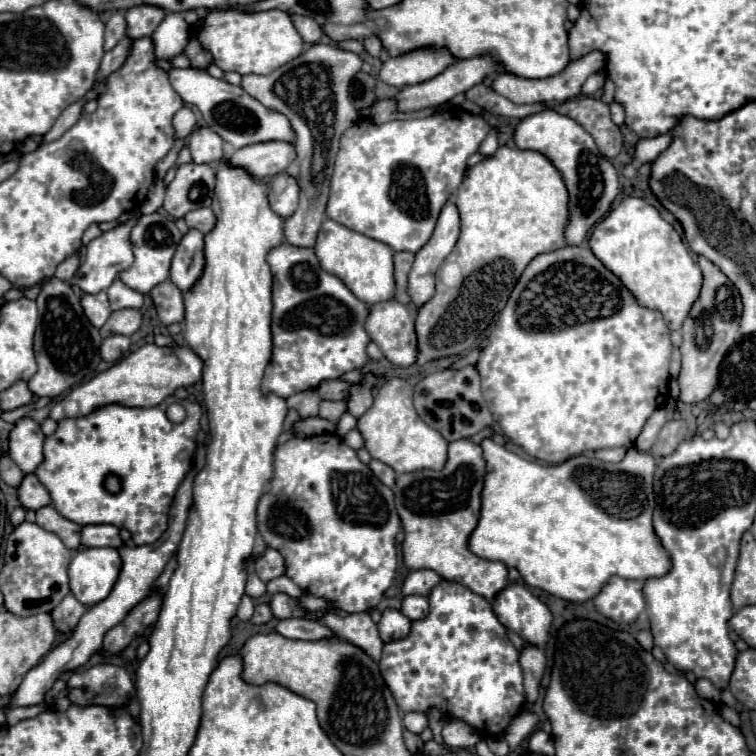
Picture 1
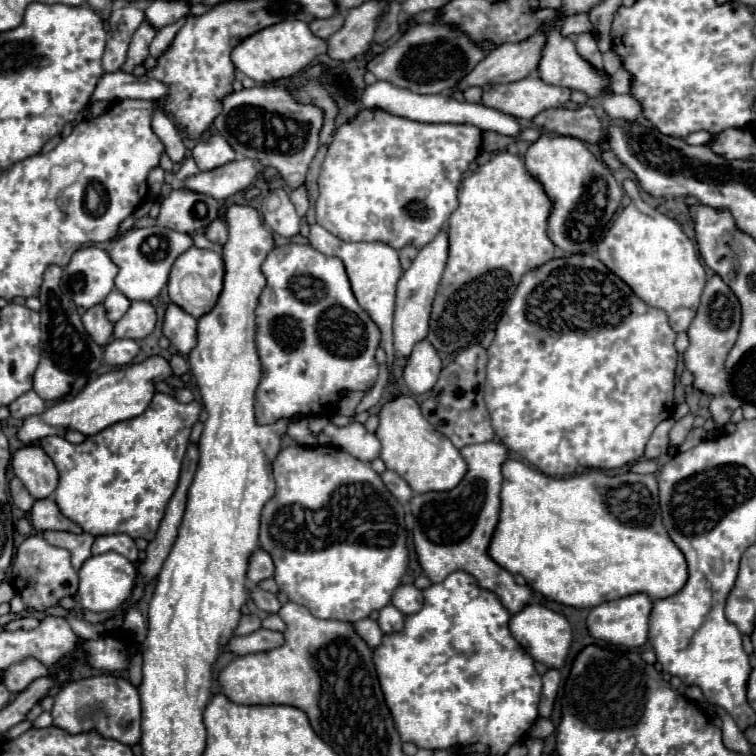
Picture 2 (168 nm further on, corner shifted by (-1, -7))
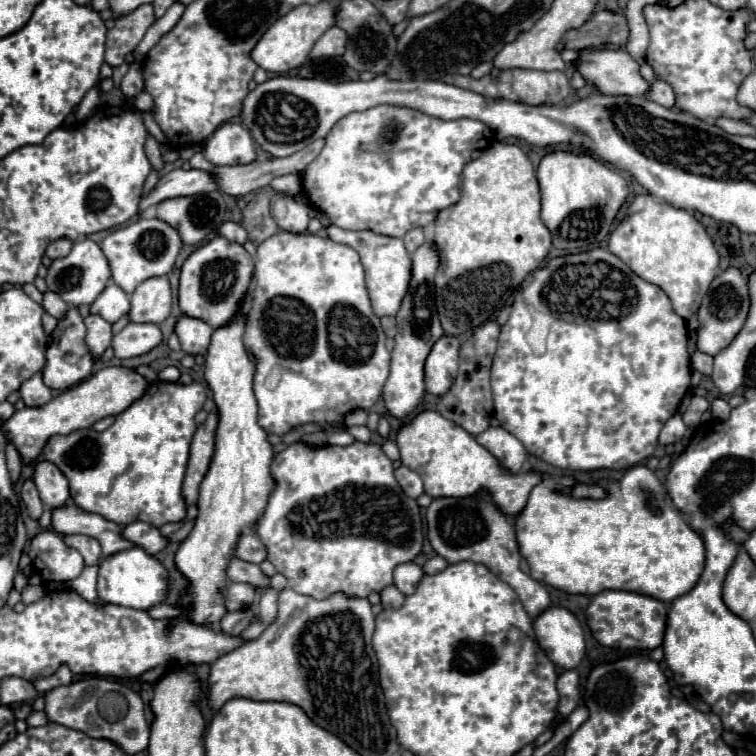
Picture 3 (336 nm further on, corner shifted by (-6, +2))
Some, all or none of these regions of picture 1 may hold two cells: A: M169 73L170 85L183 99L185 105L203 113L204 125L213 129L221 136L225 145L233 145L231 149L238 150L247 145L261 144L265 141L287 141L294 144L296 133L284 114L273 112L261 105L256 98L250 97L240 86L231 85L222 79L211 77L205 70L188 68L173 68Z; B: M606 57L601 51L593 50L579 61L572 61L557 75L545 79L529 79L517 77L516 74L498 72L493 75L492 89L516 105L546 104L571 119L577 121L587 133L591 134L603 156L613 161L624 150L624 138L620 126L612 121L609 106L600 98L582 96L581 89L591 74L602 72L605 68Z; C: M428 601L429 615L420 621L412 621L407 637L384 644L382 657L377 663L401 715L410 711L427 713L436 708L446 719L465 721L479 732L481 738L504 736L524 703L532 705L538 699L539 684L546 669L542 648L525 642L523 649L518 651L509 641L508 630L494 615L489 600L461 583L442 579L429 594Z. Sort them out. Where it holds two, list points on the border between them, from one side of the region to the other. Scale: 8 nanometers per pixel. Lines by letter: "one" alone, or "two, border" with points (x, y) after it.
A: one
B: two, border (581, 96), (568, 98), (555, 103), (551, 107)
C: two, border (519, 651), (518, 662), (522, 672), (522, 685), (526, 701)

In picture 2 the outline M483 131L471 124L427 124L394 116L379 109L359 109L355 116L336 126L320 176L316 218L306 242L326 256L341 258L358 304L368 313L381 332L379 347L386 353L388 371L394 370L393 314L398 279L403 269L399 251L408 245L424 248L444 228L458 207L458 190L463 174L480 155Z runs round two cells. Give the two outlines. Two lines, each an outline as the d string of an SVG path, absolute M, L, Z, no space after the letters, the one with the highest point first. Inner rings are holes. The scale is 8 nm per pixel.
M359 109L352 119L336 126L332 143L325 148L328 150L328 154L322 162L320 176L318 176L320 194L316 200L316 218L313 219L313 222L345 242L384 242L399 251L408 245L417 249L424 248L441 230L446 228L448 218L458 207L457 195L463 174L469 171L470 163L480 155L482 145L483 131L471 124L427 124L394 116L394 114L379 109Z
M312 222L308 233L309 236L305 240L313 248L326 256L336 256L343 260L356 301L380 329L381 342L379 347L383 348L384 353L386 353L387 361L385 364L388 371L392 373L394 370L393 314L397 283L403 273L399 260L399 250L395 250L384 242L345 242L315 222Z

